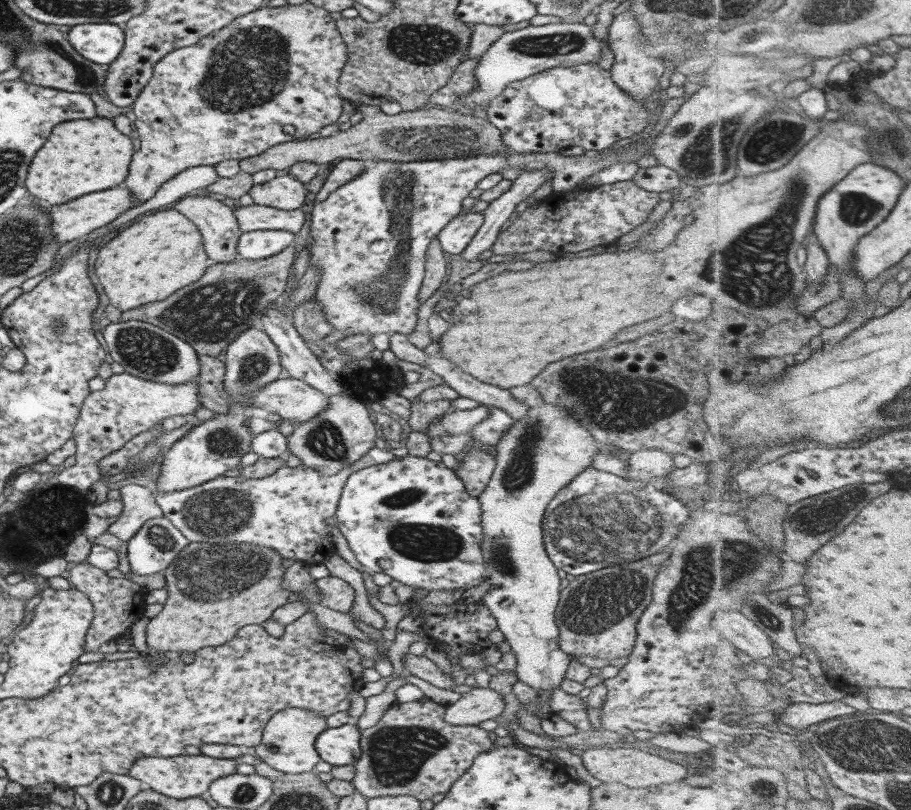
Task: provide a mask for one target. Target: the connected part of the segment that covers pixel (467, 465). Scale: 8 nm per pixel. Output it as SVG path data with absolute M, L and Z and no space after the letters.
M478 444L464 448L463 452L465 456L459 460L454 471L470 496L480 496L491 482L496 464L495 455L487 447Z

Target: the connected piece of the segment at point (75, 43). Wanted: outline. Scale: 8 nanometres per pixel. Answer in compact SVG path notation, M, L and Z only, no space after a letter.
M84 23L71 26L67 39L74 50L90 62L109 65L125 43L123 26L108 23Z

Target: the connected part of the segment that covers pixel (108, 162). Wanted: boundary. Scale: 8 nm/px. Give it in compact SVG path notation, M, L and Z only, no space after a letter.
M95 116L62 122L54 126L46 144L36 152L25 185L30 198L40 198L42 202L48 202L46 206L62 205L62 202L108 190L124 182L134 153L132 137L118 131L113 119Z

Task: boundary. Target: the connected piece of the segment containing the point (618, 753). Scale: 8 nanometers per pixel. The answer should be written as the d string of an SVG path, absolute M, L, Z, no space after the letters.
M601 746L585 751L581 756L588 772L602 782L622 782L634 788L651 788L655 785L669 784L670 780L680 780L686 776L686 768L674 762L654 756L640 749L616 748Z

